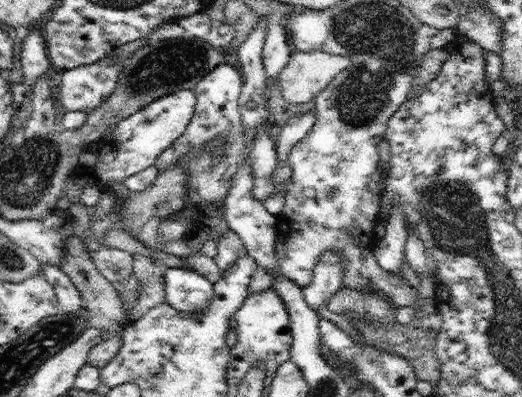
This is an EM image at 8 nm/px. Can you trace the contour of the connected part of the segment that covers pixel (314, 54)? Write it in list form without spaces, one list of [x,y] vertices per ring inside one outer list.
[[[293,50],[286,67],[280,72],[276,78],[280,81],[283,99],[286,102],[301,104],[310,104],[315,97],[332,81],[334,75],[340,74],[342,70],[346,70],[350,65],[348,56],[328,53],[320,51],[297,51]]]

